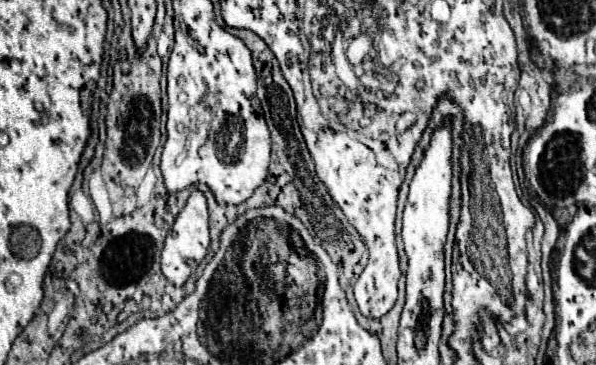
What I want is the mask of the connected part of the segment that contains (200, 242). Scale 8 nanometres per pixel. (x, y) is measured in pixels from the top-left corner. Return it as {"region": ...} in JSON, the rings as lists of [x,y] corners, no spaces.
{"region":[[[194,189],[184,205],[184,209],[178,213],[164,249],[162,249],[162,273],[164,277],[174,283],[176,287],[182,287],[190,273],[194,273],[194,269],[200,265],[200,261],[206,257],[208,253],[208,245],[210,245],[210,237],[208,237],[208,207],[206,207],[206,197],[202,191]]]}

